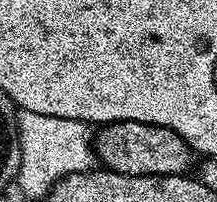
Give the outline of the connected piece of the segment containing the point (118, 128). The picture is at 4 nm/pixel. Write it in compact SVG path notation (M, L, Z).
M147 122L102 124L95 132L95 156L106 169L128 176L184 176L194 167L194 153L175 130Z

